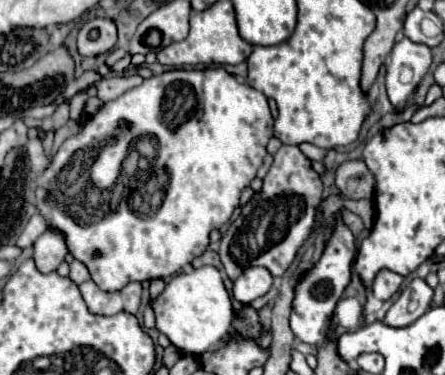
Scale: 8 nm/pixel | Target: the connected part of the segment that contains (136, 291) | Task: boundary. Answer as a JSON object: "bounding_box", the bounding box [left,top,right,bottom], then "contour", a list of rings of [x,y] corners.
{"bounding_box":[80,280,142,316],"contour":[[[92,280],[80,284],[82,298],[92,314],[112,316],[119,312],[130,312],[136,315],[141,304],[142,285],[132,282],[118,292],[102,292]]]}

